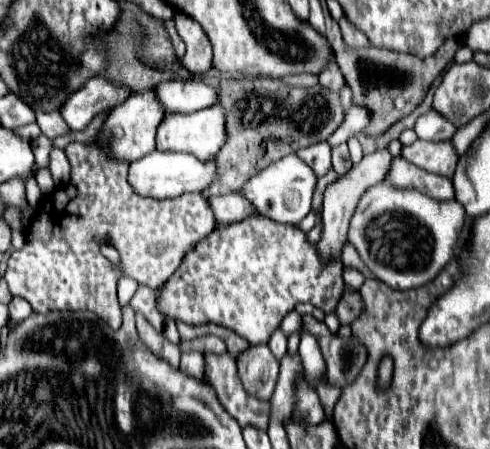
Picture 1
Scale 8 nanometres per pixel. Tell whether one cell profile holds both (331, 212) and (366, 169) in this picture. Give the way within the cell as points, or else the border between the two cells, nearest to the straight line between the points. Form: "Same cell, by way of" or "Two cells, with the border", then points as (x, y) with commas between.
Same cell, by way of (351, 189)

